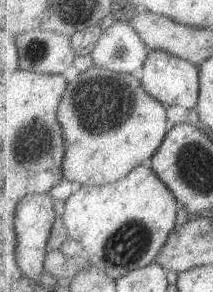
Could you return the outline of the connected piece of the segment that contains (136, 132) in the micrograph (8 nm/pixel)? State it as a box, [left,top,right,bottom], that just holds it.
[59,64,172,187]

